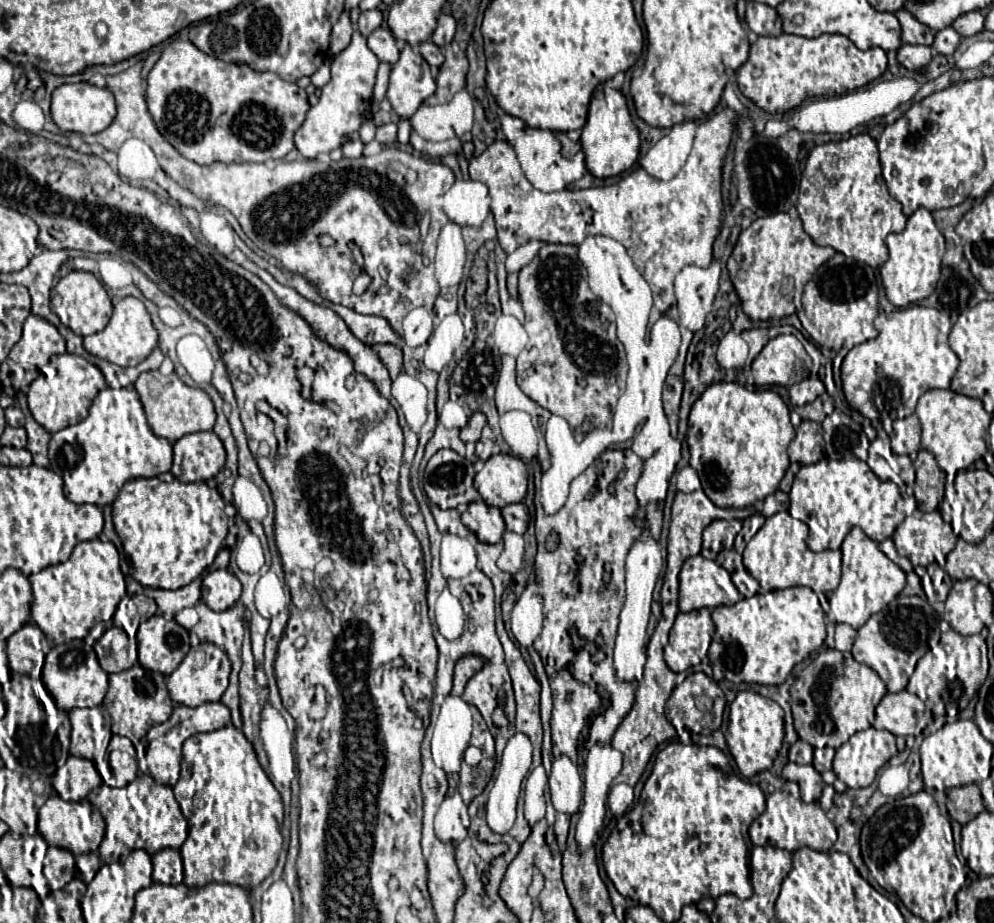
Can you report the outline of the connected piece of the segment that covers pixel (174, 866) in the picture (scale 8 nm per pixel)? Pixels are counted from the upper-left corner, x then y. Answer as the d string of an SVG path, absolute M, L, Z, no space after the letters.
M163 849L153 855L153 881L163 885L179 885L183 881L183 863L179 851Z

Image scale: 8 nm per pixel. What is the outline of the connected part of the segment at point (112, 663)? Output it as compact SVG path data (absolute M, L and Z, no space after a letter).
M113 626L107 629L95 643L95 653L103 671L119 673L131 668L133 665L129 662L128 646L127 633L122 628Z

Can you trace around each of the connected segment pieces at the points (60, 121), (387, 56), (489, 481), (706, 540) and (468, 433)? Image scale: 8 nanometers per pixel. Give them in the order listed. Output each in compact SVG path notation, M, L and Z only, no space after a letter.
M65 83L53 91L51 117L61 131L73 131L81 135L101 133L115 119L115 99L105 87L99 89L89 83Z
M375 29L369 37L367 37L369 49L377 55L379 61L385 61L389 65L395 65L395 61L399 59L399 47L395 37L391 35L389 29Z
M493 455L475 475L479 495L487 505L503 509L509 503L521 503L527 495L529 473L525 463L513 455Z
M734 519L716 520L703 531L703 547L719 553L724 549L732 549L735 537L742 529L742 521Z
M475 413L475 415L471 415L471 419L469 419L469 423L461 429L461 441L463 443L477 443L479 439L481 439L481 431L483 431L483 427L485 427L485 423L487 423L487 419L485 419L485 415L483 413Z

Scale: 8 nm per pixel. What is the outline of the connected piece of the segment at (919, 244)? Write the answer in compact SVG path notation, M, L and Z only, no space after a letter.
M917 209L909 219L901 233L889 233L887 235L887 247L889 247L889 259L879 269L881 281L885 287L887 299L895 307L907 307L915 301L921 301L929 297L935 291L935 285L941 275L941 257L945 253L945 239L941 231L935 227L935 221L927 209Z

